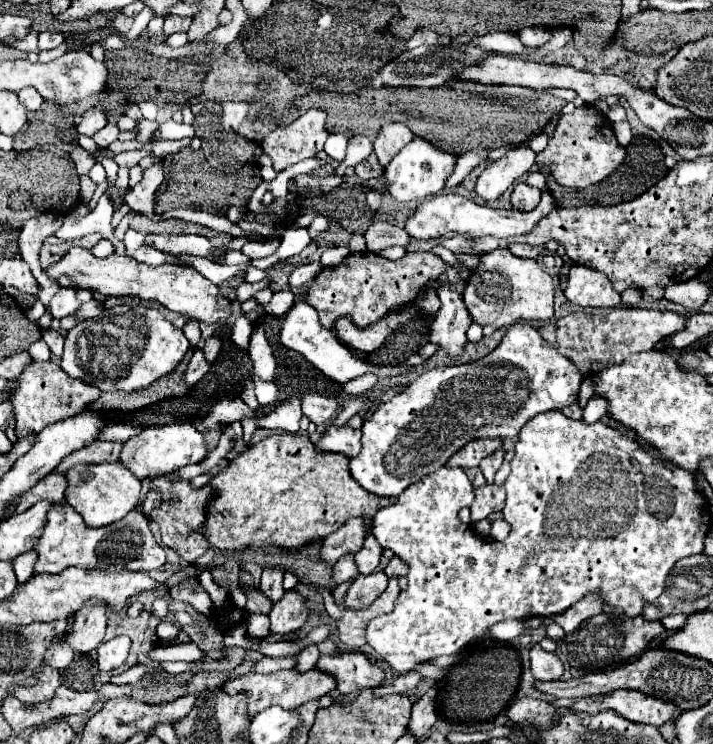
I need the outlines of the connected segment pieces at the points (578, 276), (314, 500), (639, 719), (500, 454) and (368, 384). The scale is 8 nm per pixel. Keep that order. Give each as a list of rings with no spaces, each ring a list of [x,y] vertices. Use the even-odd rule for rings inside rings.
[[[574,265],[570,269],[568,287],[564,295],[568,297],[570,303],[580,307],[606,309],[620,305],[620,295],[614,293],[610,281],[606,281],[606,275],[580,265]]]
[[[272,435],[238,455],[228,467],[216,475],[210,485],[218,491],[218,497],[208,505],[208,519],[204,525],[204,535],[212,547],[220,551],[244,549],[250,545],[274,545],[288,551],[298,551],[300,547],[320,541],[330,533],[338,531],[348,519],[364,517],[366,535],[370,535],[372,519],[378,509],[392,505],[396,497],[378,497],[366,493],[352,477],[348,469],[348,457],[342,453],[318,453],[306,435]]]
[[[614,691],[602,695],[602,699],[580,699],[570,707],[572,713],[588,713],[588,715],[598,715],[600,711],[608,709],[632,723],[654,727],[664,725],[676,713],[676,705],[660,701],[642,691]]]
[[[500,447],[500,449],[496,449],[490,457],[482,459],[480,469],[482,469],[482,473],[484,473],[484,477],[486,477],[488,483],[494,481],[494,475],[496,475],[496,471],[500,469],[500,465],[502,465],[502,461],[504,461],[504,453],[506,453],[506,449]]]
[[[368,373],[368,375],[362,375],[362,377],[356,377],[356,379],[348,381],[344,385],[344,393],[348,393],[348,395],[364,395],[370,389],[374,389],[376,383],[378,383],[378,377],[372,375],[372,373]]]

